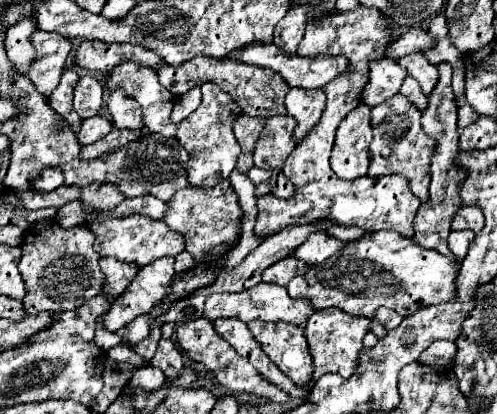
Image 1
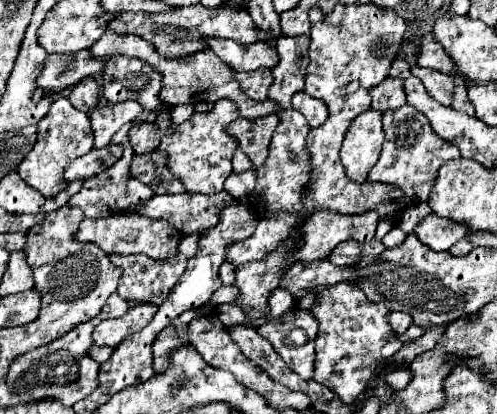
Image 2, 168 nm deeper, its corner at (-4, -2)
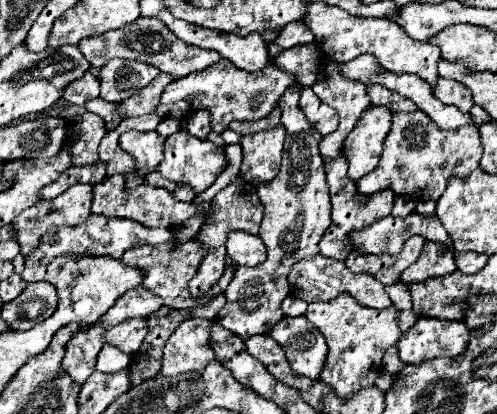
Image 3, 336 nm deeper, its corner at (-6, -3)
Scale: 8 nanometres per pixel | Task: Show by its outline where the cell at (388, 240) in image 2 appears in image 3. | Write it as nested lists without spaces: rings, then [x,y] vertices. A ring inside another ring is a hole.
[[[425,242],[419,260],[403,272],[401,280],[403,282],[419,282],[419,280],[427,280],[431,276],[449,274],[453,270],[457,270],[455,260],[453,260],[453,252],[449,252],[443,244]]]

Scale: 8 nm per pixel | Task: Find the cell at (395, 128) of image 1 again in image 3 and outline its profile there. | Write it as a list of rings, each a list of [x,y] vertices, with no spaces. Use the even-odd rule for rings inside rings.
[[[421,110],[411,114],[393,114],[393,126],[387,134],[379,166],[357,180],[361,194],[391,190],[397,196],[413,196],[413,200],[439,200],[449,176],[469,176],[479,168],[481,160],[479,132],[475,126],[463,126],[453,132],[443,132]]]

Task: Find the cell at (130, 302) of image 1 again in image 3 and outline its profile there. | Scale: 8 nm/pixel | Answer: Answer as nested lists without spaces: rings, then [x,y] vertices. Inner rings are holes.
[[[127,320],[109,328],[103,334],[103,340],[117,346],[121,352],[135,354],[147,334],[147,320]]]

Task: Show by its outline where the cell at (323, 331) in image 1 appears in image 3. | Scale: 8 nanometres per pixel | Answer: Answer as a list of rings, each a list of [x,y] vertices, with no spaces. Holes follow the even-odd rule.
[[[347,292],[329,302],[309,304],[305,316],[327,340],[329,354],[319,378],[329,384],[339,398],[353,396],[355,392],[373,386],[375,378],[381,374],[381,358],[385,350],[389,346],[395,346],[401,336],[401,330],[397,326],[399,310],[395,306],[383,310],[363,308],[357,304],[357,300],[351,300]]]

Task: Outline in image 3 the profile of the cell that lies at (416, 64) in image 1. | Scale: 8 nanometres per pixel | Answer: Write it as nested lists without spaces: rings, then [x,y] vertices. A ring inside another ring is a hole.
[[[439,78],[435,88],[433,88],[433,94],[435,98],[439,98],[443,104],[451,104],[451,106],[457,106],[461,112],[469,112],[471,106],[473,106],[473,98],[471,98],[471,92],[455,82],[455,80],[447,80],[447,78]]]

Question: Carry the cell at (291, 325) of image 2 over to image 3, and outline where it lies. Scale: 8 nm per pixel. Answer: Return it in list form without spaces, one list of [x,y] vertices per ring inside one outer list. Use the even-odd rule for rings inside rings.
[[[285,316],[271,328],[269,336],[285,350],[295,374],[311,380],[319,378],[327,356],[327,344],[323,334],[305,316]]]

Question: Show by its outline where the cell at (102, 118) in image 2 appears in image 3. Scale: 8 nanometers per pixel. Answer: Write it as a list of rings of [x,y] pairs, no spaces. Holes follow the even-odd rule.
[[[161,72],[149,86],[145,86],[135,96],[131,96],[129,100],[119,104],[119,116],[123,116],[123,120],[125,120],[125,118],[135,118],[135,116],[151,114],[155,110],[155,104],[159,104],[159,96],[161,96],[163,88],[171,80],[173,80],[173,76]]]

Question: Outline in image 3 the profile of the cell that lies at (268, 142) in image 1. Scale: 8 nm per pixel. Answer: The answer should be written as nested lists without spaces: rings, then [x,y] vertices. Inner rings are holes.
[[[293,84],[279,100],[281,124],[287,130],[279,176],[275,176],[271,184],[257,186],[257,196],[265,208],[259,236],[267,246],[267,260],[255,268],[239,266],[235,270],[235,276],[225,292],[227,304],[217,314],[221,326],[243,340],[253,334],[267,334],[281,318],[284,318],[281,304],[289,296],[287,274],[299,260],[319,254],[317,244],[331,224],[331,204],[329,188],[325,182],[325,166],[317,148],[321,136],[319,132],[315,132],[315,128],[311,128],[309,120],[303,116],[303,110],[299,108],[299,90],[301,86]]]

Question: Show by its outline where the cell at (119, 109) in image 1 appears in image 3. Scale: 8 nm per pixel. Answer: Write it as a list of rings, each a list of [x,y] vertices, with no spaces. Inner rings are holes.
[[[125,132],[123,138],[123,150],[127,150],[129,154],[133,154],[135,162],[137,162],[137,174],[127,174],[127,188],[135,188],[139,184],[143,184],[143,180],[139,180],[141,176],[145,176],[147,172],[151,172],[153,168],[157,168],[157,164],[163,160],[163,142],[165,138],[157,132]]]

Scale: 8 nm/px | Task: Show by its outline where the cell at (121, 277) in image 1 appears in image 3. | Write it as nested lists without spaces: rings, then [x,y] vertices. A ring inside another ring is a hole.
[[[189,240],[185,244],[163,244],[163,246],[157,246],[157,248],[149,248],[149,246],[135,246],[131,250],[127,250],[121,258],[123,264],[127,266],[135,266],[143,272],[143,280],[141,280],[141,286],[143,288],[149,288],[149,292],[155,292],[161,300],[163,300],[163,306],[167,308],[173,308],[173,310],[191,310],[193,306],[199,306],[199,304],[205,304],[209,302],[213,296],[221,294],[227,284],[231,282],[233,278],[233,272],[235,272],[235,266],[229,266],[227,272],[221,276],[221,280],[215,284],[215,288],[211,290],[211,294],[207,298],[191,298],[189,292],[187,292],[187,282],[193,278],[193,274],[197,272],[199,268],[199,262],[203,258],[203,250],[201,250],[201,244],[197,240]]]

